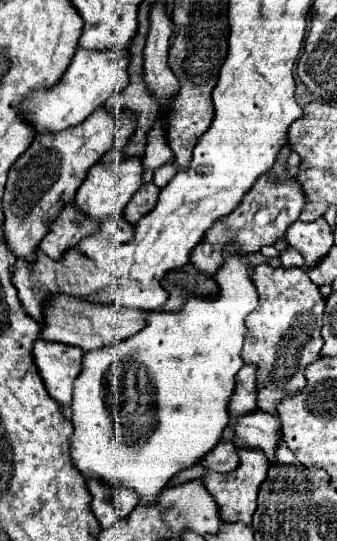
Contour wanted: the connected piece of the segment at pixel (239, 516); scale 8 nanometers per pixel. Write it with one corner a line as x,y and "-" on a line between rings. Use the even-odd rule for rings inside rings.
241,447
237,451
239,451
239,467
235,467
233,473
221,475
217,471
215,473
213,471
207,471
205,477
203,477
203,483
205,483
205,489
209,491
209,495
213,495
213,499
217,501
223,521
229,521
229,523
243,521
243,523
249,525
251,523
251,517
255,513
255,505
257,505
257,491
259,491
261,481
267,475
269,461
265,459
265,453
263,451
257,451
257,449

